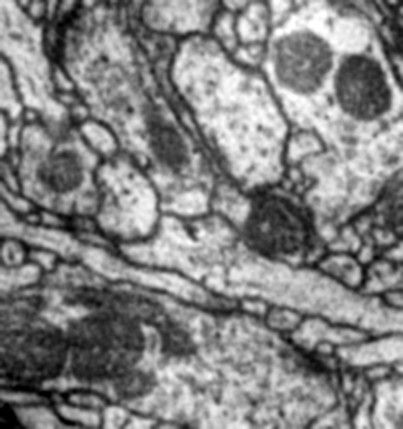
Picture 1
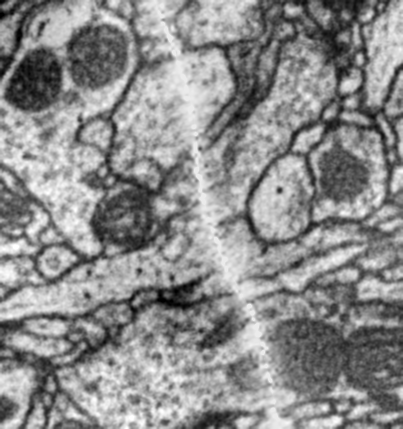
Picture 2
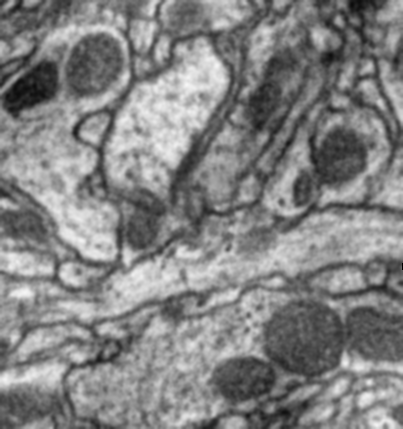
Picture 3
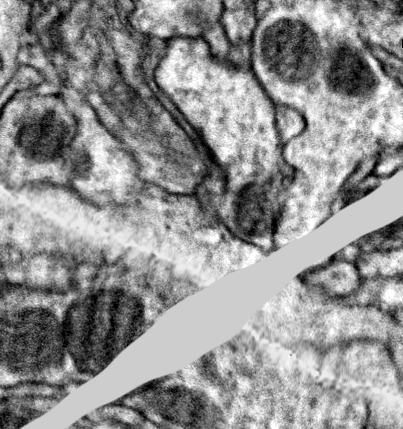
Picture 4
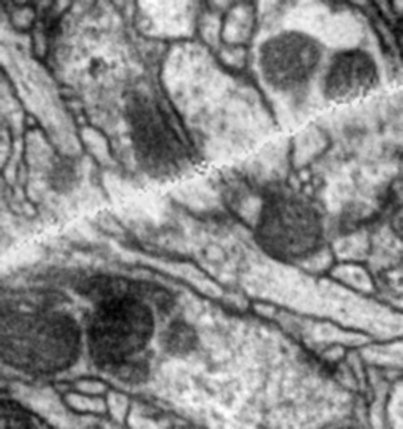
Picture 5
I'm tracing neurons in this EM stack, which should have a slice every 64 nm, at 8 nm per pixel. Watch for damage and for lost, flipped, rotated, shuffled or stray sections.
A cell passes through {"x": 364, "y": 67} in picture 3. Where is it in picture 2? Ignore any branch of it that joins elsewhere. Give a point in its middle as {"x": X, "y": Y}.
{"x": 350, "y": 81}

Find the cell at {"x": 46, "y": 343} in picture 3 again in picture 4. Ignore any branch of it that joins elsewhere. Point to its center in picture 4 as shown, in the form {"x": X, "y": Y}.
{"x": 367, "y": 357}

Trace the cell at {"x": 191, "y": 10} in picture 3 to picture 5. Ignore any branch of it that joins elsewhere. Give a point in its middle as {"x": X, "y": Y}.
{"x": 166, "y": 9}

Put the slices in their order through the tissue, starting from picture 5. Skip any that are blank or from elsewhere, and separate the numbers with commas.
5, 1, 2, 4, 3

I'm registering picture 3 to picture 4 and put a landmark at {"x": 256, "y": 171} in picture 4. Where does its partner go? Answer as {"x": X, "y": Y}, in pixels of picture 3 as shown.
{"x": 135, "y": 176}

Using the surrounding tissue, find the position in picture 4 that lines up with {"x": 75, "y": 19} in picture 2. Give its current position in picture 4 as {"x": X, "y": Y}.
{"x": 309, "y": 10}

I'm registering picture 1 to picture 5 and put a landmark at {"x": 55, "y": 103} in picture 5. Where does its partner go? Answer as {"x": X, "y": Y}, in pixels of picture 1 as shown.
{"x": 58, "y": 98}

